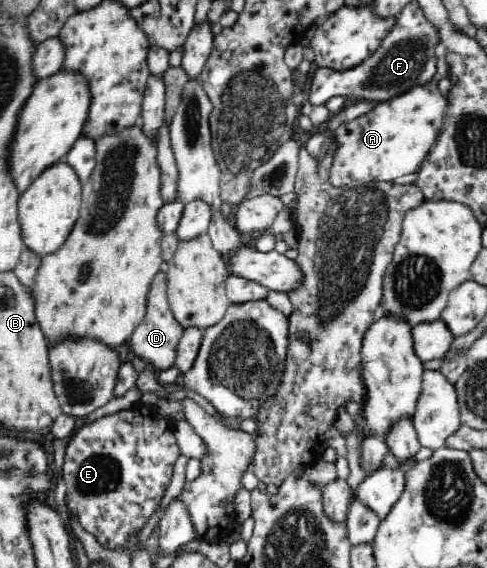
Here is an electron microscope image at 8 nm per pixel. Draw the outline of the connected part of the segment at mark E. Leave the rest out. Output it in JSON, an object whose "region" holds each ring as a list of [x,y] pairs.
{"region":[[[142,405],[142,409],[136,411],[120,410],[98,417],[71,435],[62,469],[68,504],[84,529],[91,533],[102,547],[112,550],[121,548],[125,539],[142,529],[158,509],[162,496],[170,484],[173,465],[181,455],[174,432],[170,423],[162,419],[158,408],[156,411],[148,411],[146,405]]]}

